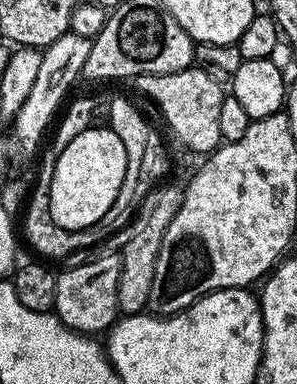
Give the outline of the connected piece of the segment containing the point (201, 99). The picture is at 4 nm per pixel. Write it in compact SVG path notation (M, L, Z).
M197 66L180 73L167 75L139 75L136 86L162 110L168 126L182 143L194 151L217 152L223 142L220 133L220 105L224 98L224 87Z

